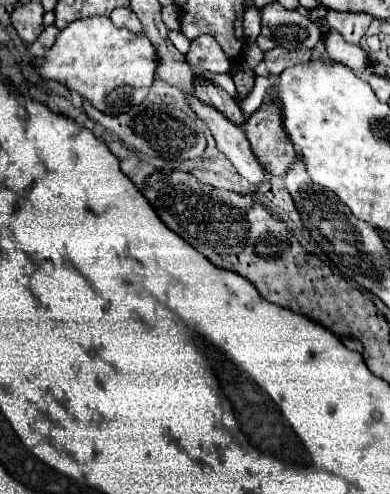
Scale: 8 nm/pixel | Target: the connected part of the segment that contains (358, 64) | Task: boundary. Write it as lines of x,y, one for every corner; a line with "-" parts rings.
330,30
324,44
326,44
324,48
326,48
326,54
330,60
348,66
358,76
368,76
370,58
366,56
366,52
360,46
352,46
352,44
344,42
344,38
336,30

